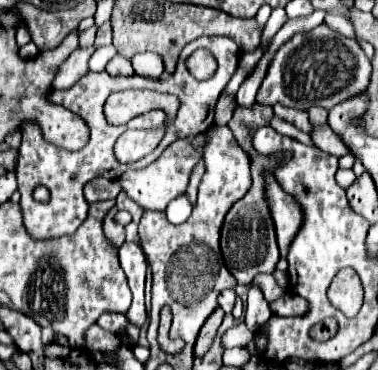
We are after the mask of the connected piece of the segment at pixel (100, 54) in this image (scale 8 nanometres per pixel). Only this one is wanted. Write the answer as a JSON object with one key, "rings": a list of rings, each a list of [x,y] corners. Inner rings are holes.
{"rings":[[[100,47],[94,51],[94,55],[90,57],[90,71],[104,71],[106,63],[116,55],[114,47]]]}

